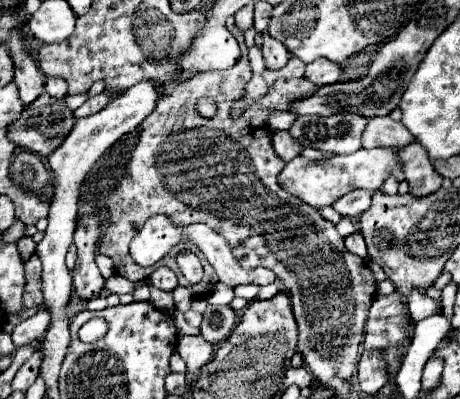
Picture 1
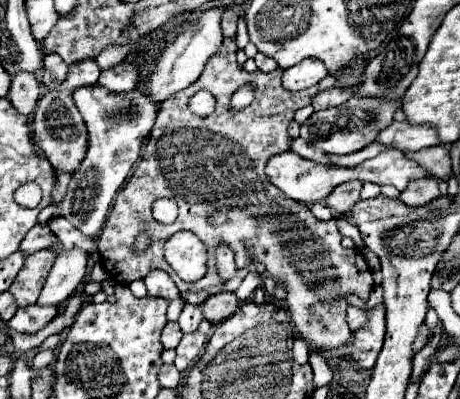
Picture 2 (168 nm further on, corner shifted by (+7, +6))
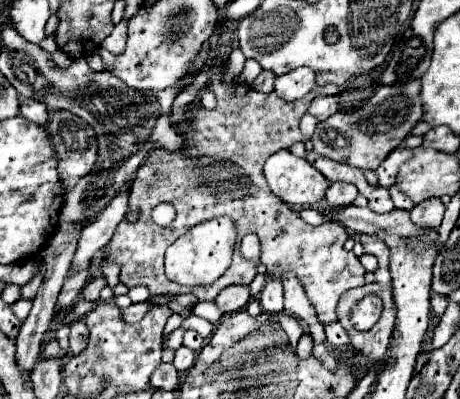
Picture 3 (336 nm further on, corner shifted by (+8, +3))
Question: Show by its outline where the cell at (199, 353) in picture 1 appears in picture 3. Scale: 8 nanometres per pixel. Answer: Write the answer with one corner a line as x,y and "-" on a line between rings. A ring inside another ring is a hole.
180,347
176,351
176,357
174,357
174,365
178,371
186,371
194,365
194,359
196,359
196,351
188,349
188,347

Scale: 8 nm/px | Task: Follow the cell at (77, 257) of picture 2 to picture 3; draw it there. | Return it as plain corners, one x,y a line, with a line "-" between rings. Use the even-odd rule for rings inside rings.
128,193
116,195
110,205
98,215
98,219
92,225
86,225
82,229
82,235
78,239
78,247
70,265
70,275
80,273
90,267
90,259
94,257
96,251
100,251
116,231
116,225
120,219
126,215
128,207

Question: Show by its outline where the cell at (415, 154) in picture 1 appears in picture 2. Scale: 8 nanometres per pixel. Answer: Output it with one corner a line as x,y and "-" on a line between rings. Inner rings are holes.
423,178
421,182
411,182
409,190
405,190
399,200
405,202
407,206
425,206
427,202
431,202
433,198
439,198
439,188
437,182
433,178

